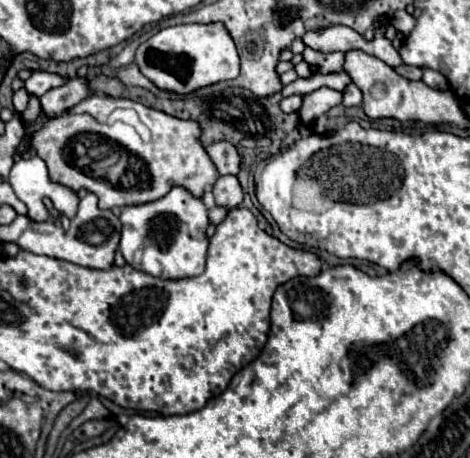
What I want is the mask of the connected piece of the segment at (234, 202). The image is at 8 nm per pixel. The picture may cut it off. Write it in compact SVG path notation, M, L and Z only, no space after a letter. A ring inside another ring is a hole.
M221 176L213 186L213 196L215 196L215 206L227 210L237 208L243 202L243 190L239 186L237 176Z

